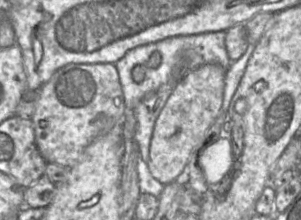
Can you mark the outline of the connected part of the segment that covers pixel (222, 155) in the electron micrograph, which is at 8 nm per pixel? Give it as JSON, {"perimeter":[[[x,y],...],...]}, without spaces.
{"perimeter":[[[219,138],[208,144],[198,155],[197,164],[208,186],[219,183],[232,164],[230,140]]]}

